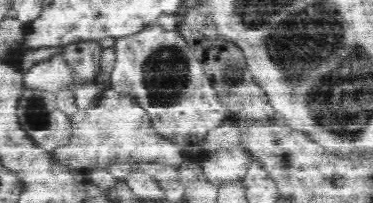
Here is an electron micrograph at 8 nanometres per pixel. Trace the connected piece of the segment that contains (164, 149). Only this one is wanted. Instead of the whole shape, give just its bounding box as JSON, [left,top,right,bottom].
[52,88,184,174]

